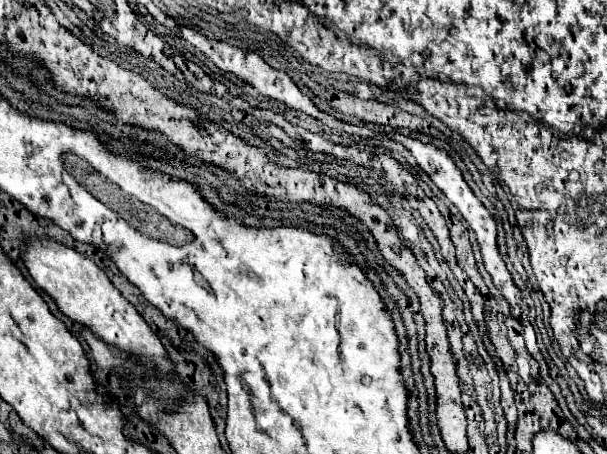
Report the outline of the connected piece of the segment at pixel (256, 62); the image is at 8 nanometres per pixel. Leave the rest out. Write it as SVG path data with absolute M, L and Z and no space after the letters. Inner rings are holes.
M202 35L202 45L200 45L200 41L196 41L194 47L196 47L198 51L202 51L210 61L214 61L214 65L218 65L218 69L236 75L236 77L242 79L244 83L252 85L260 95L270 97L270 99L276 99L276 101L284 103L286 107L296 109L296 111L302 111L302 113L306 113L306 115L312 115L314 119L322 121L324 125L332 127L332 121L335 121L335 118L327 113L318 111L316 105L314 105L306 95L300 93L300 89L296 87L296 83L294 83L286 73L282 73L282 71L278 71L278 69L272 69L272 67L270 67L258 53L254 53L254 51L242 51L242 49L230 45L230 43L224 43L224 41L212 41L212 39L204 37L204 35ZM208 53L210 53L210 55L208 55ZM214 53L216 53L216 55L214 55Z

